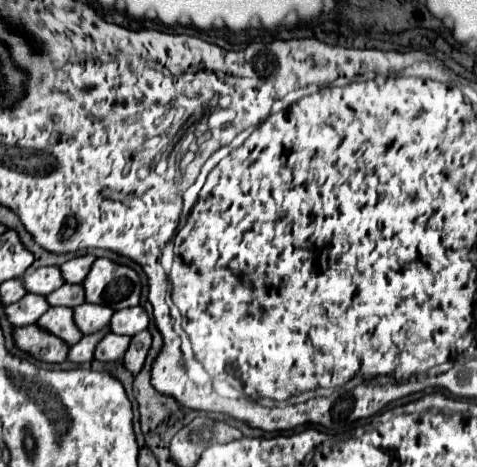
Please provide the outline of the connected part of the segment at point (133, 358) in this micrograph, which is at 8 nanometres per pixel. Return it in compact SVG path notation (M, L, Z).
M145 330L145 332L139 332L131 338L131 344L123 356L123 366L131 372L131 374L137 374L145 362L145 356L151 348L151 334Z

